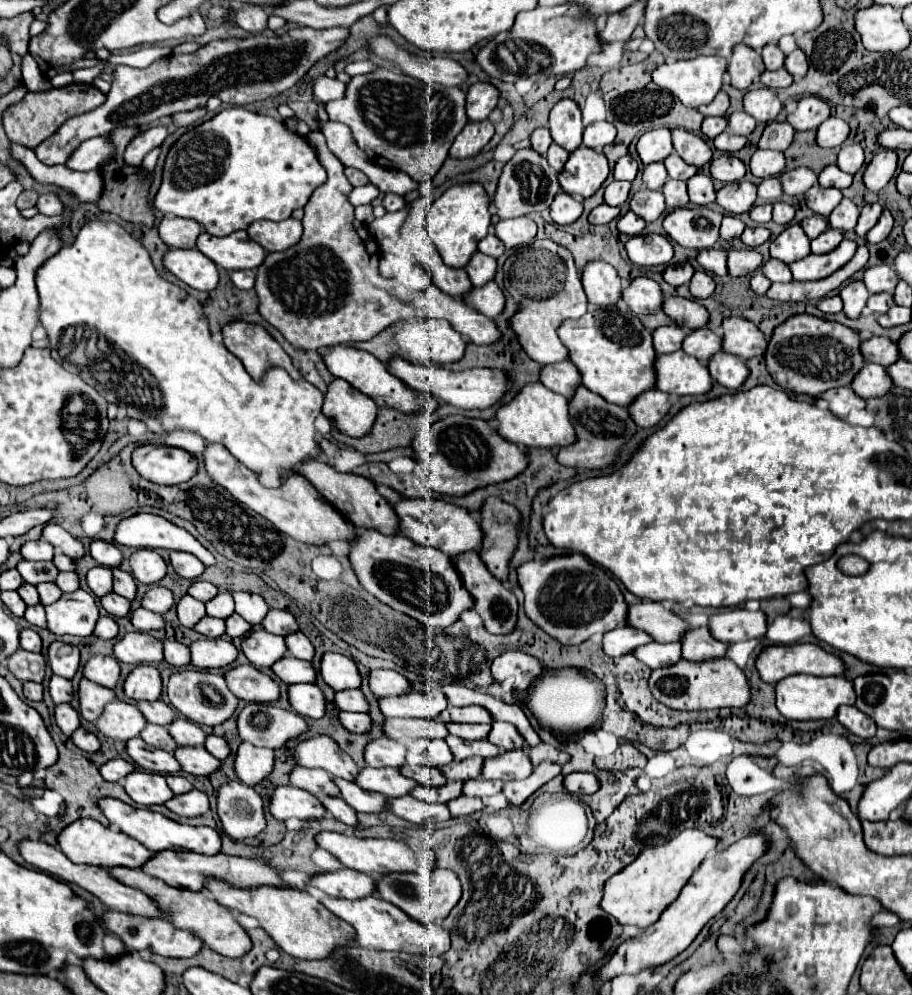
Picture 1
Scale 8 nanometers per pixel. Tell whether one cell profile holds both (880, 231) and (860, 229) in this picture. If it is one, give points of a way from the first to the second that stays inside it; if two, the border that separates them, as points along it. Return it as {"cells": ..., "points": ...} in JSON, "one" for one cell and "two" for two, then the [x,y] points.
{"cells":"two","points":[[866,238],[869,230],[879,221],[882,214],[882,206]]}

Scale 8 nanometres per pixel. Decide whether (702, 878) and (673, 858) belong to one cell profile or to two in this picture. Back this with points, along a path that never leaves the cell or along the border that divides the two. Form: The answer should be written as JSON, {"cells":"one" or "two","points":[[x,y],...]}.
{"cells":"two","points":[[643,930],[659,920],[667,906],[670,906],[677,900],[681,890],[686,886],[688,879],[701,865],[701,862],[712,851],[716,851]]}

